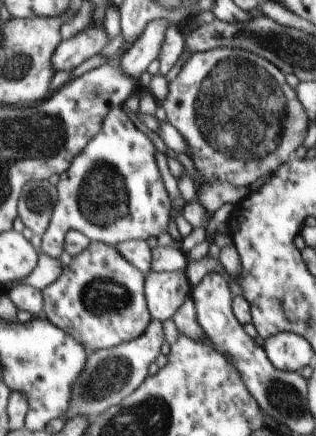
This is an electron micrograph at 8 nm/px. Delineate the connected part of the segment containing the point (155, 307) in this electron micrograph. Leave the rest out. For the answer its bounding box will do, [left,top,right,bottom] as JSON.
[144,270,189,323]

